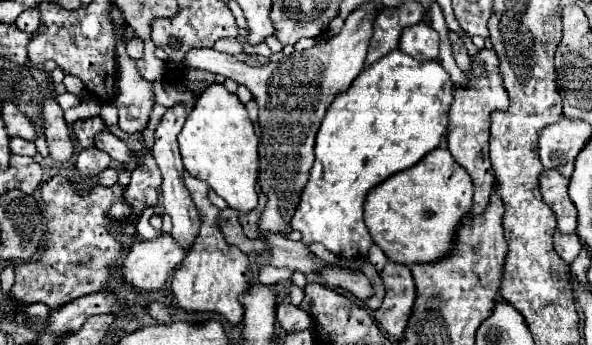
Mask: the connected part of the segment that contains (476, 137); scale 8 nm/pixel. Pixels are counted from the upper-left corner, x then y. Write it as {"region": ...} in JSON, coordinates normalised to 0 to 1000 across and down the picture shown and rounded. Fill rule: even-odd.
{"region":[[[818,136],[804,159],[794,159],[794,200],[784,212],[784,223],[791,229],[791,246],[767,258],[767,293],[764,293],[760,322],[757,322],[753,403],[757,403],[760,443],[794,501],[794,513],[801,525],[801,594],[797,594],[797,617],[807,623],[824,594],[828,548],[834,536],[834,513],[831,513],[831,490],[828,490],[828,455],[824,455],[828,328],[834,316],[855,322],[858,304],[861,304],[861,293],[858,293],[858,270],[855,270],[851,241],[848,241],[845,171],[841,171],[841,159],[838,159],[834,142]],[[807,183],[814,183],[814,194],[818,194],[814,217],[801,212],[801,200],[804,200]]]}

